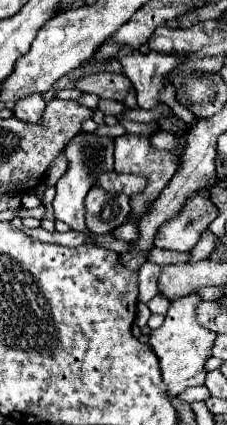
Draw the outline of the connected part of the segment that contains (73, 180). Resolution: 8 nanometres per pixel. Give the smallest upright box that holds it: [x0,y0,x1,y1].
[53,132,115,232]

